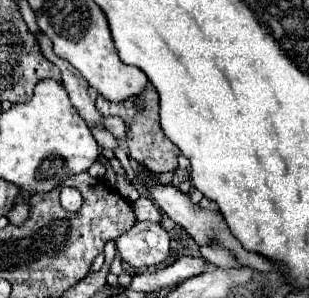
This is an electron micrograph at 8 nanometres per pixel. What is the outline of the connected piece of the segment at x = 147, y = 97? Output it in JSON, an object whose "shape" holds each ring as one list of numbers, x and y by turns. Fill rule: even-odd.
{"shape":[[147,84,147,88,141,94,133,96,133,98,127,98,123,102,109,102,99,94,97,96,97,110,103,116,119,116,125,122,129,156,141,168,145,168,153,174,161,174,161,172,169,172,169,170,177,168,177,156,181,152,179,152,179,148,175,148,175,144,171,144,171,140,161,130,161,124,159,124,159,96,157,96,157,90,151,84]]}

